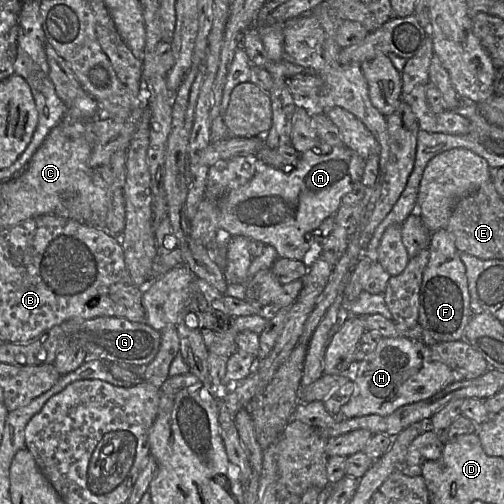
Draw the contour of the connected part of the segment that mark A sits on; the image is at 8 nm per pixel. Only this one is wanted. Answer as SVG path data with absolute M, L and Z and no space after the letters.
M320 141L313 148L299 154L297 165L290 172L284 172L282 169L278 169L269 165L260 165L258 171L247 183L230 191L219 199L217 204L218 227L219 229L226 231L231 236L244 236L253 240L261 241L265 245L270 245L276 249L278 256L281 258L301 261L311 249L314 249L315 241L312 238L313 231L320 226L322 221L324 221L327 217L333 216L338 211L341 206L343 196L352 190L356 182L361 181L364 172L365 162L366 160L362 159L355 151L351 150L345 145L331 146Z

